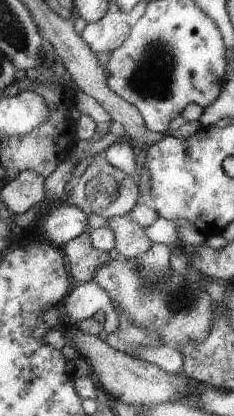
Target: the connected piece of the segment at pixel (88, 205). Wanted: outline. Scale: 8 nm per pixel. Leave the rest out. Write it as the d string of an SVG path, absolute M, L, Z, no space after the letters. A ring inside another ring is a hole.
M103 153L95 154L88 161L87 170L67 189L70 193L69 204L77 206L87 215L96 214L105 219L128 215L141 201L137 180L123 170L113 167Z

